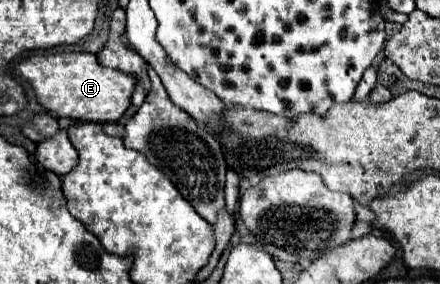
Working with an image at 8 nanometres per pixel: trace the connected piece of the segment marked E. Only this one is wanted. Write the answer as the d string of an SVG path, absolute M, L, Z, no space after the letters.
M50 53L32 55L18 63L16 73L30 81L40 105L56 113L56 117L68 117L74 121L112 123L118 121L130 107L136 79L122 71L100 65L94 53Z

